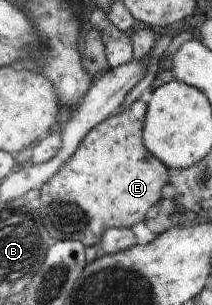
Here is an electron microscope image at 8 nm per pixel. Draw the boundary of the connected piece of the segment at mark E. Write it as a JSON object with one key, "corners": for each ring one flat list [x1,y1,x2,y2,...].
{"corners":[[138,99,123,112,102,120,83,137,77,150,59,168,59,172,39,188,36,207,41,212,47,232,55,240,74,240,85,247,95,246,109,228,131,228,137,222,145,222,149,208,161,201,163,187,171,179,172,170,145,148,142,137,145,115,146,103]]}

